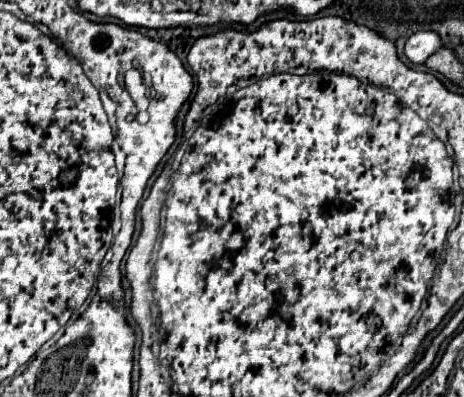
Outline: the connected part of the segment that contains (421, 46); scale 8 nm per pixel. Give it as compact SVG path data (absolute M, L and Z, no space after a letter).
M419 30L407 38L405 56L413 64L423 64L431 56L431 52L439 50L439 48L441 48L441 40L437 40L437 34L427 32L427 30Z

